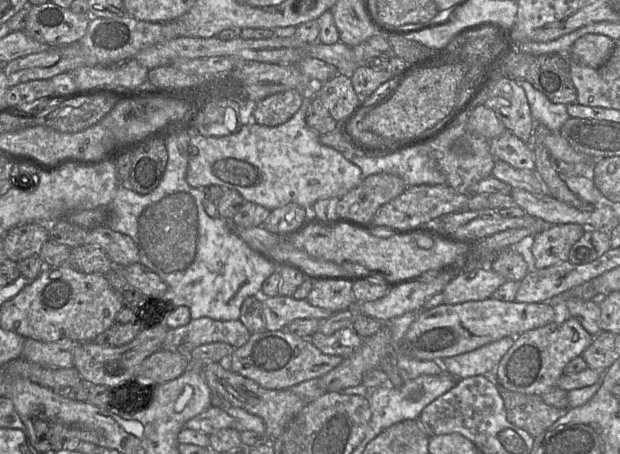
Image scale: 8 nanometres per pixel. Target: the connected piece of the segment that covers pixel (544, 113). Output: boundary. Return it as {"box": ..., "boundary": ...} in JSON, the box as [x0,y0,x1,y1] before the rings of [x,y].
{"box":[516,80,570,133],"boundary":[[[516,80],[516,83],[526,94],[535,123],[541,123],[552,133],[559,133],[562,125],[570,118],[567,105],[551,102],[528,81]]]}

